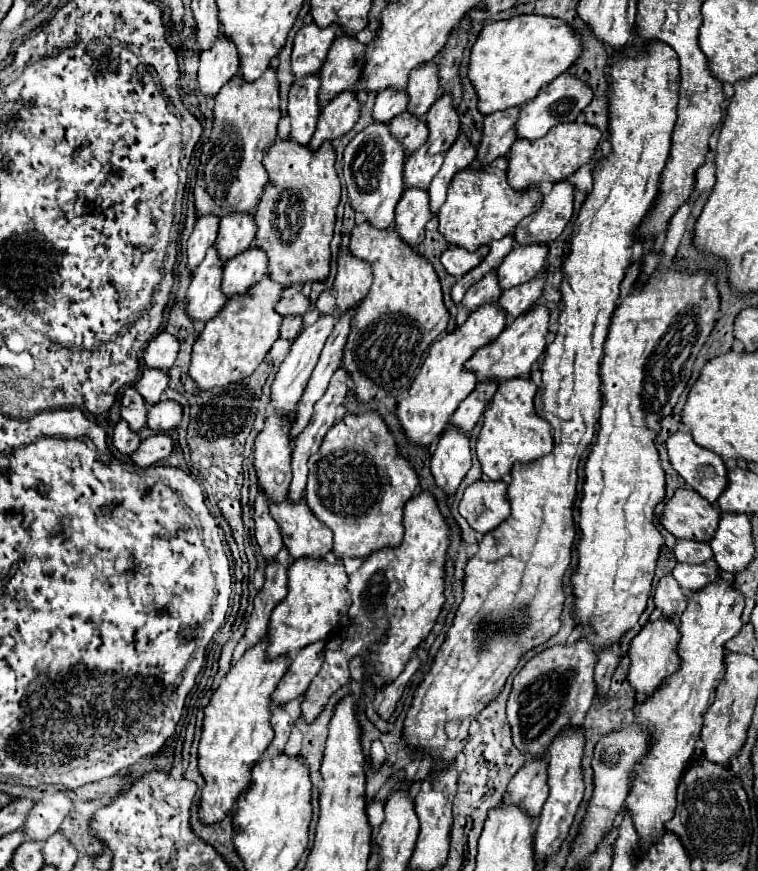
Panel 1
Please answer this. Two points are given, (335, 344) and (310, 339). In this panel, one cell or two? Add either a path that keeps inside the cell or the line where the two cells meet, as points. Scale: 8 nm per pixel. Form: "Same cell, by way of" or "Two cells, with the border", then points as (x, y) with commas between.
Two cells, with the border (292, 415), (295, 414), (297, 404), (305, 393), (312, 371), (320, 358), (320, 353), (328, 337), (334, 330), (337, 318)

